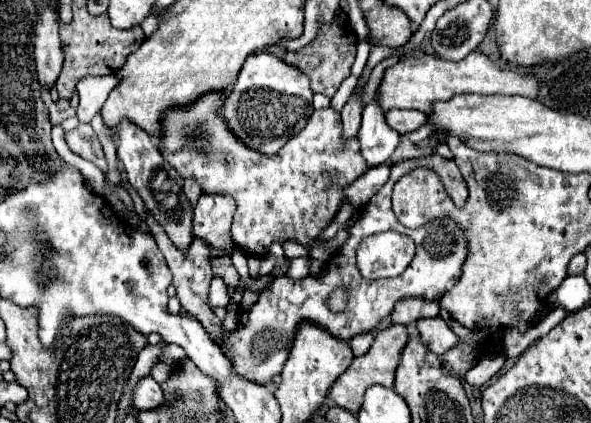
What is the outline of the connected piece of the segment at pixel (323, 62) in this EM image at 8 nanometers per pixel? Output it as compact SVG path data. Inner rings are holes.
M338 19L324 23L324 25L320 25L318 35L314 37L312 43L308 43L306 47L302 47L298 51L288 51L284 55L284 61L302 69L310 77L314 93L324 93L326 97L332 97L336 93L336 89L340 87L340 83L350 75L350 67L354 63L356 39L354 39L354 35L348 35L348 33L350 33L348 25L340 25Z

